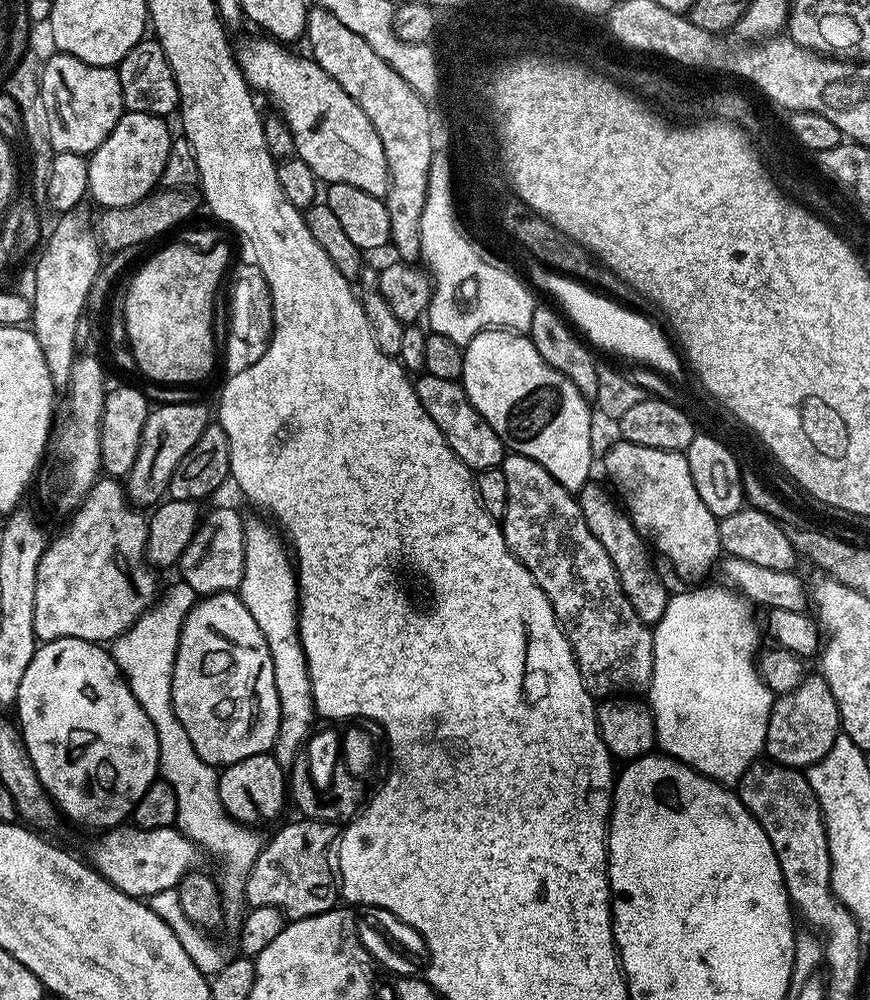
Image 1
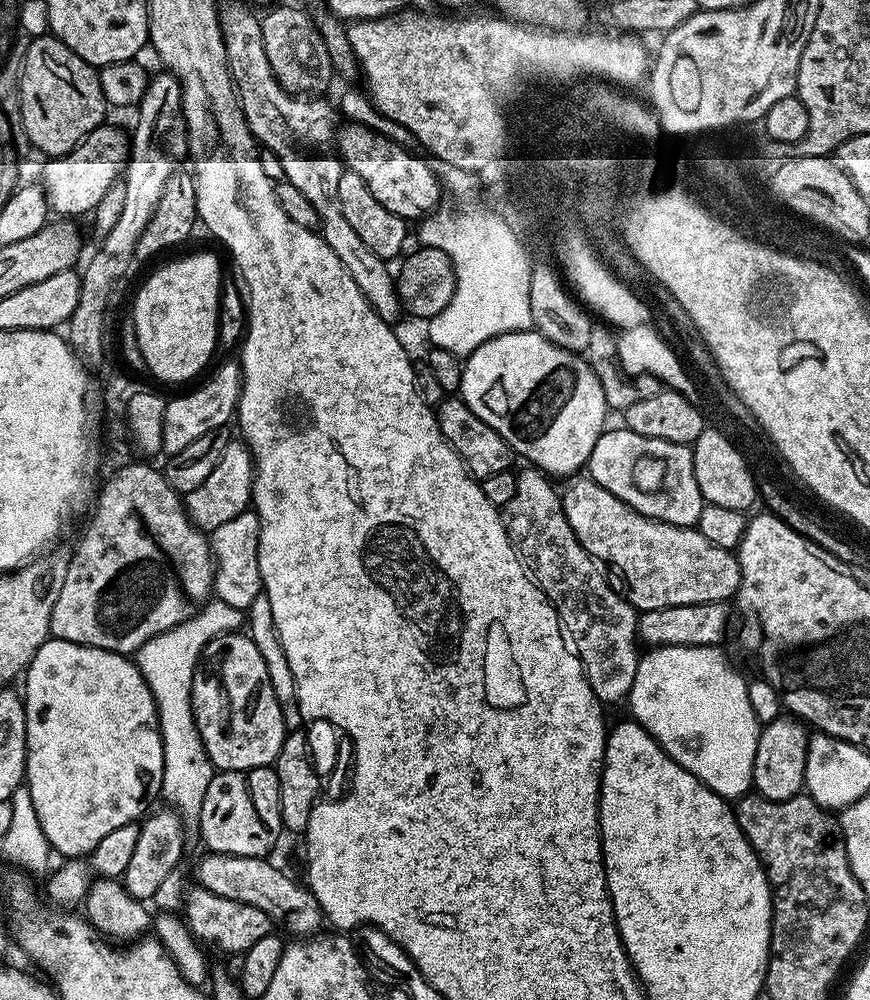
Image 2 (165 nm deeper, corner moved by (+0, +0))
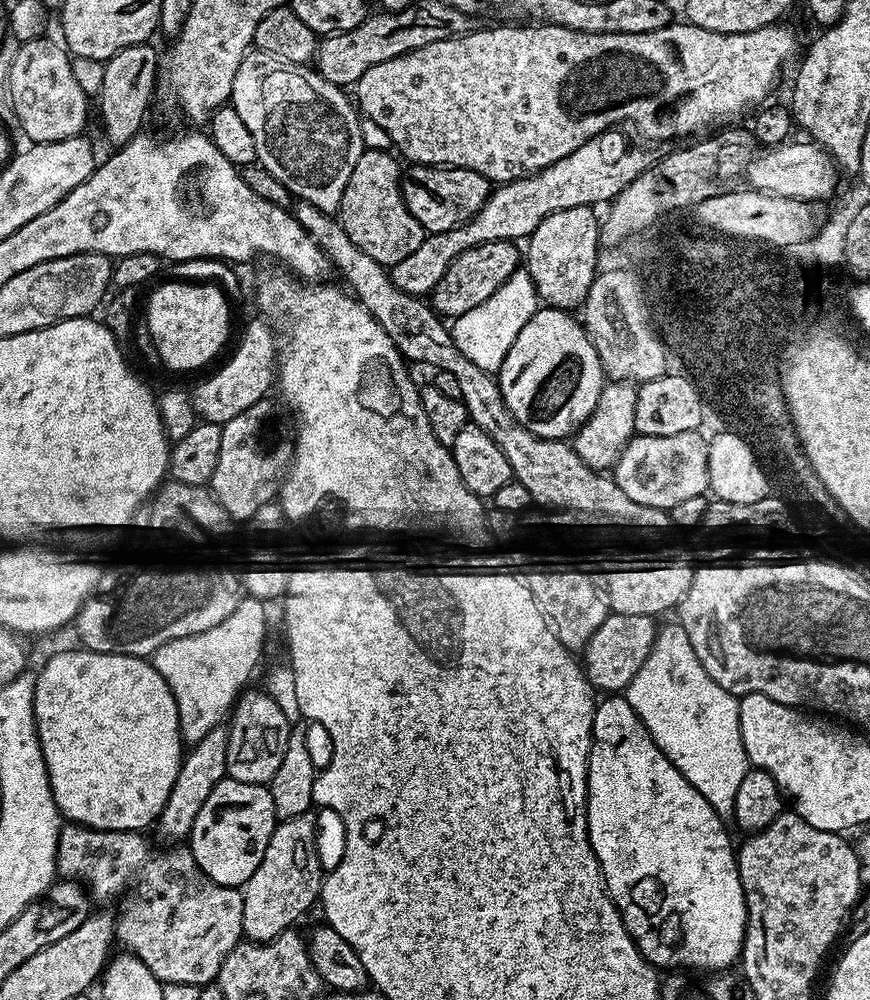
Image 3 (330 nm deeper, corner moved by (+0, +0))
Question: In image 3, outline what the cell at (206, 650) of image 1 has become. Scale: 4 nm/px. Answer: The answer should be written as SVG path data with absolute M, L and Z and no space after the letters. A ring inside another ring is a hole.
M245 691L237 699L226 728L228 776L238 782L267 785L274 778L274 770L278 770L282 762L289 731L290 721L286 714L282 714L282 710L278 710L278 702L274 702L267 691Z

